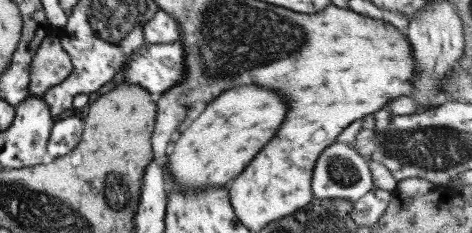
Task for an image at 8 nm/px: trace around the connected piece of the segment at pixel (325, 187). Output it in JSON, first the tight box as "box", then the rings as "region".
{"box":[311,141,374,202],"region":[[[334,141],[329,144],[321,155],[317,157],[313,179],[311,179],[311,191],[317,199],[343,199],[356,202],[361,196],[374,188],[373,180],[368,168],[368,161],[363,159],[357,151],[343,142]]]}

